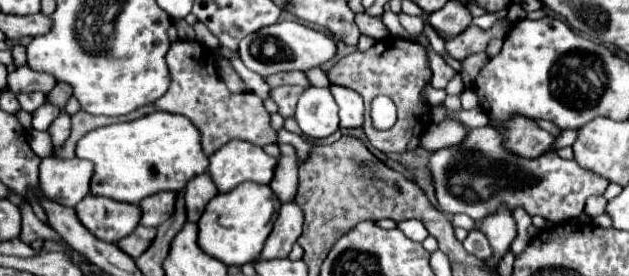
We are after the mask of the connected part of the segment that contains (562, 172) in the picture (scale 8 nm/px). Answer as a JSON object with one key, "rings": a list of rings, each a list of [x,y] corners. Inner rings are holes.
{"rings":[[[483,126],[469,130],[461,144],[441,148],[429,156],[427,168],[441,212],[467,214],[479,222],[487,214],[497,212],[499,204],[505,204],[511,212],[521,206],[529,216],[539,214],[553,224],[561,224],[577,218],[583,212],[585,200],[593,194],[603,194],[609,184],[601,176],[589,176],[575,160],[563,160],[555,152],[523,158],[509,152],[503,142],[499,132]]]}

